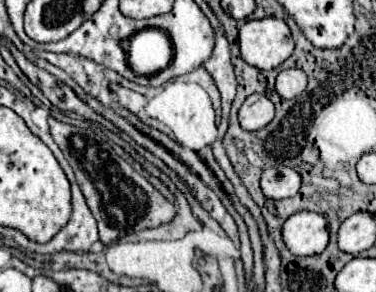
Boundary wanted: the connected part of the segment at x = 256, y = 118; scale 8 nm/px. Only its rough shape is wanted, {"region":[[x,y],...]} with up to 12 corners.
{"region":[[249,95],[239,109],[239,125],[259,131],[275,117],[265,95]]}

